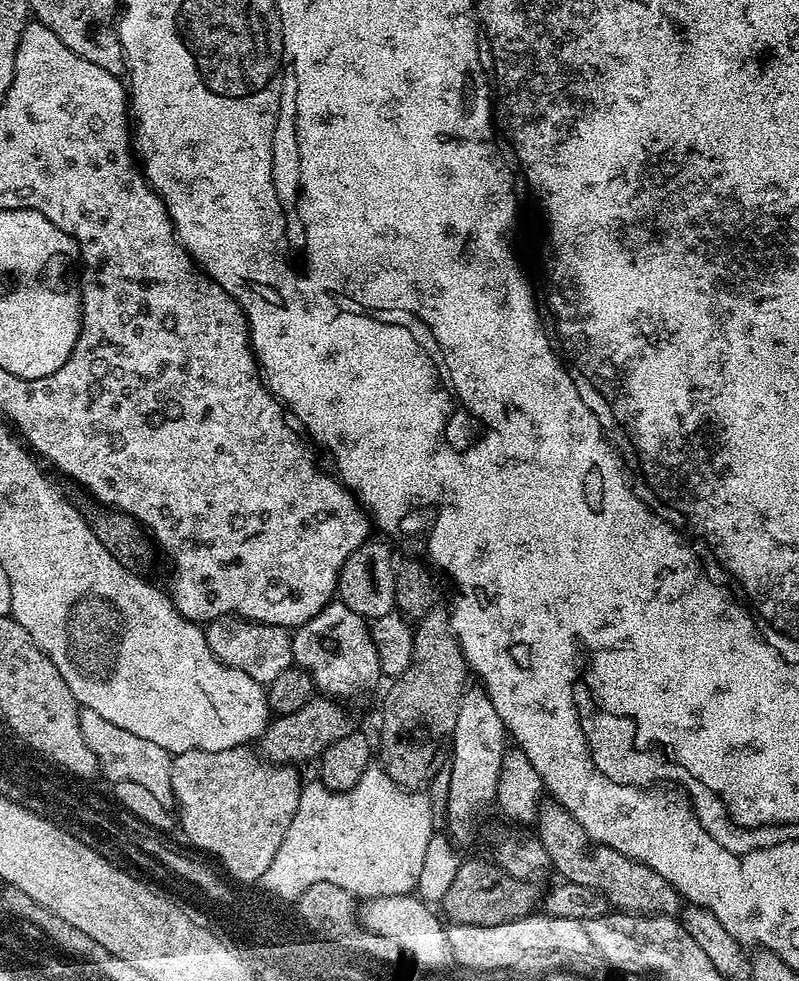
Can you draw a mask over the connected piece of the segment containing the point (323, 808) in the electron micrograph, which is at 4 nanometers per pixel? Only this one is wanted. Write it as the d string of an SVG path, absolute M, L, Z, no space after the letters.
M369 766L357 784L346 792L334 792L320 782L309 788L307 785L301 791L294 822L290 822L290 830L286 830L286 838L282 838L282 846L278 846L274 862L270 862L270 870L266 870L263 891L291 895L313 881L327 878L339 888L350 886L353 897L375 898L382 890L391 889L388 888L392 884L391 876L420 876L420 860L426 858L426 846L434 834L432 804L424 794L420 790L400 788L379 766Z

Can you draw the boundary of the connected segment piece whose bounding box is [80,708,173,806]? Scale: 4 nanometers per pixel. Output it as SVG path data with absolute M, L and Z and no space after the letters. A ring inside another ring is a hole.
M81 708L80 714L90 714L90 730L81 732L88 734L85 742L98 744L98 748L93 750L96 755L96 763L100 766L100 771L109 781L125 780L126 782L138 782L144 789L150 790L158 801L164 805L171 805L172 787L170 786L170 766L172 765L172 756L162 746L156 745L154 742L146 742L146 738L138 738L138 734L130 734L130 730L122 730L122 726L114 726L114 722L106 722L98 714L94 714L94 710L89 708ZM100 726L104 726L104 732L100 730ZM110 742L110 744L119 744L119 753L106 754L106 748L102 752L102 744Z

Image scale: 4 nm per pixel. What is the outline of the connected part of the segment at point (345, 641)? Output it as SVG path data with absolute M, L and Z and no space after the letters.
M339 602L326 605L322 611L314 614L314 618L310 618L310 622L306 622L301 628L295 629L291 633L291 637L292 659L295 667L308 672L313 685L325 697L347 702L346 700L350 699L351 696L360 696L363 692L370 691L375 686L376 679L381 679L380 663L378 662L376 647L372 641L369 621L358 614L354 614L354 610L350 610L350 606Z

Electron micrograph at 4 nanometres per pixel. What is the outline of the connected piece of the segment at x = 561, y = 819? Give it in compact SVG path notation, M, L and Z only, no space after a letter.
M555 802L541 803L534 828L540 831L540 845L546 854L550 854L553 869L557 873L560 871L564 875L561 877L569 884L590 886L595 892L602 893L613 909L634 912L638 916L676 914L681 911L682 897L678 889L666 882L662 874L605 844L595 844L562 805Z

